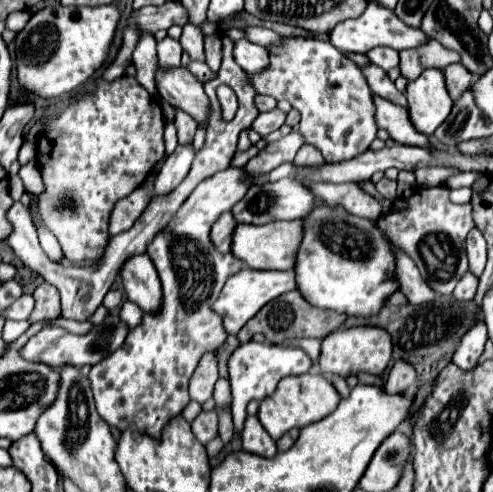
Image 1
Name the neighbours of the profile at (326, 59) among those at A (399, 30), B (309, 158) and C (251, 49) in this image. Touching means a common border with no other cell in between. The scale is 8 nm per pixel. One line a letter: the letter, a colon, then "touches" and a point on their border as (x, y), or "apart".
A: touches (335, 47)
B: touches (318, 150)
C: touches (264, 68)

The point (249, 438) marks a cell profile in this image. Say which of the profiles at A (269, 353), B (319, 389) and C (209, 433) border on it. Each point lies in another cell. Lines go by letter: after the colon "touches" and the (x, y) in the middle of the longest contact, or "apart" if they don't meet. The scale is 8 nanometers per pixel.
A: touches (243, 424)
B: touches (264, 428)
C: apart

